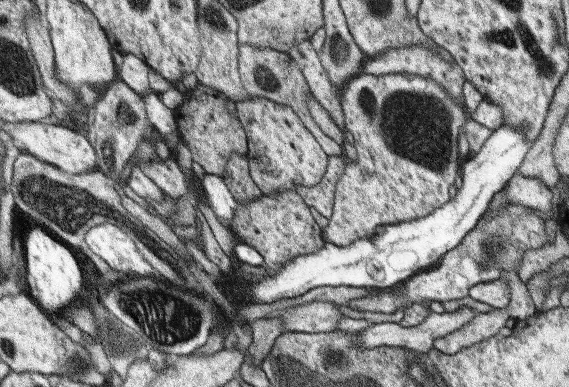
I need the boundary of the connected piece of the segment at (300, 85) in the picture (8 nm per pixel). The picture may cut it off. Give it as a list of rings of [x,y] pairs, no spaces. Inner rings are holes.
[[[241,43],[239,63],[243,85],[251,96],[267,98],[268,100],[292,107],[307,126],[311,135],[317,138],[322,148],[328,154],[340,156],[345,153],[344,147],[338,141],[329,137],[321,129],[321,126],[315,122],[315,119],[311,117],[311,110],[308,104],[313,94],[311,86],[308,84],[304,73],[300,70],[298,63],[288,52]]]

